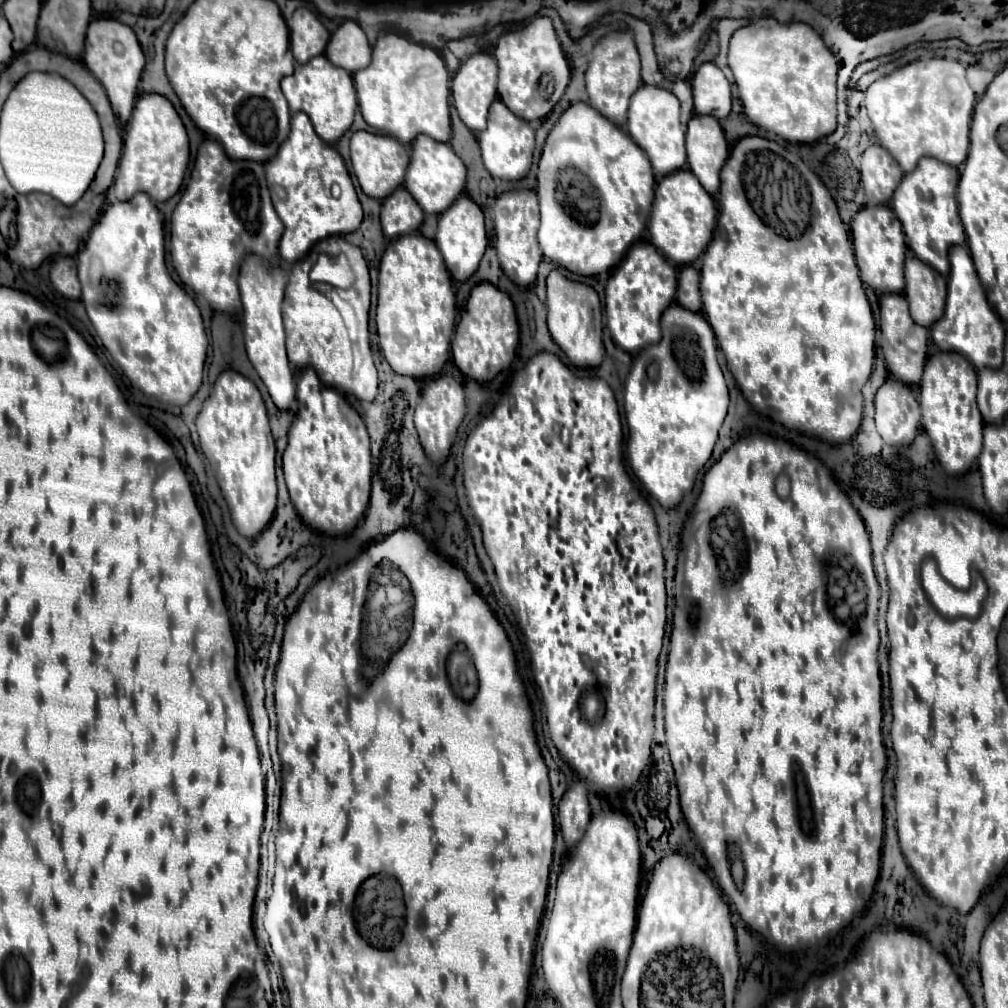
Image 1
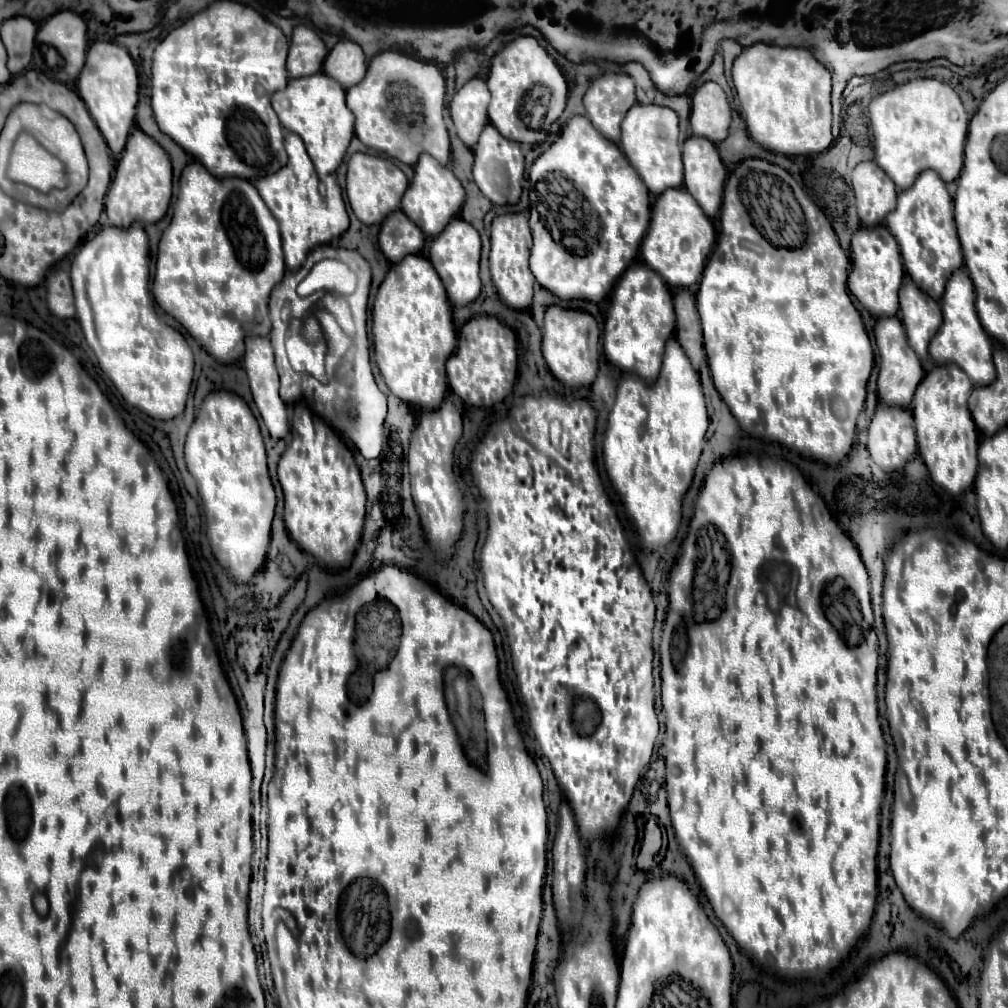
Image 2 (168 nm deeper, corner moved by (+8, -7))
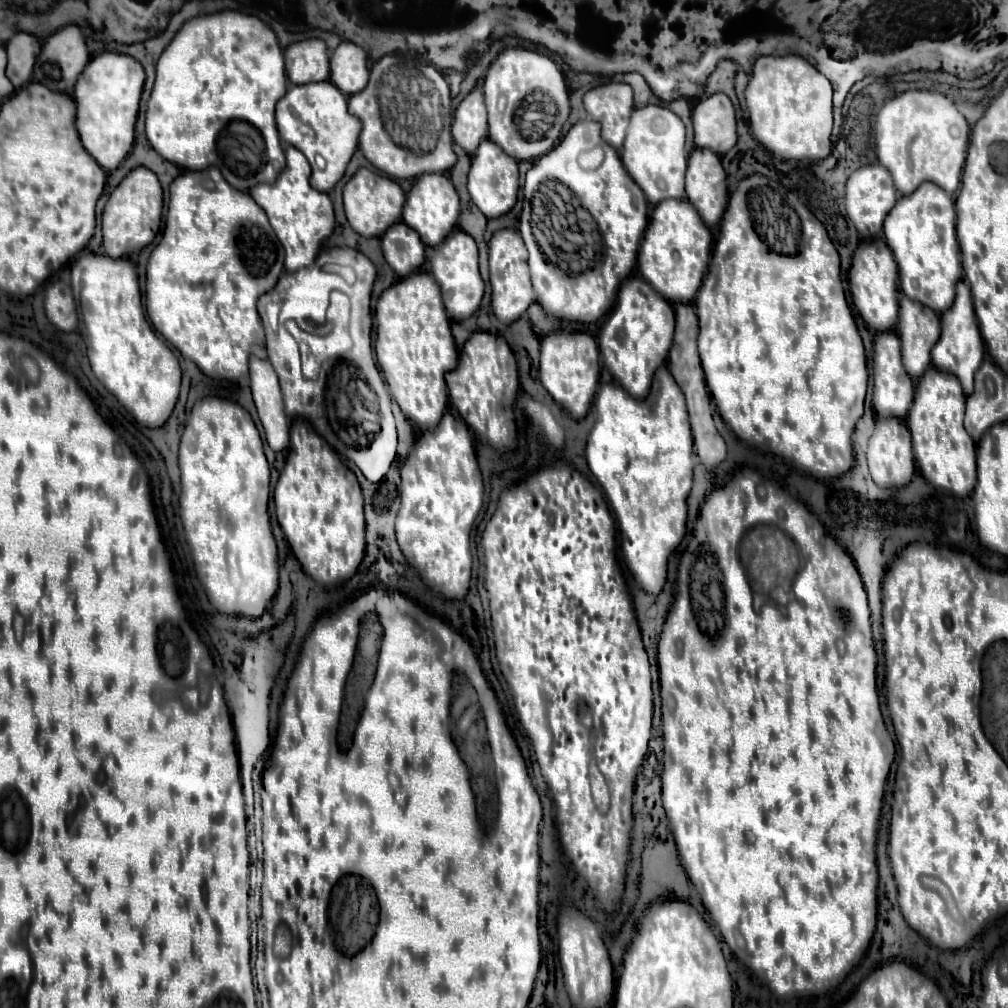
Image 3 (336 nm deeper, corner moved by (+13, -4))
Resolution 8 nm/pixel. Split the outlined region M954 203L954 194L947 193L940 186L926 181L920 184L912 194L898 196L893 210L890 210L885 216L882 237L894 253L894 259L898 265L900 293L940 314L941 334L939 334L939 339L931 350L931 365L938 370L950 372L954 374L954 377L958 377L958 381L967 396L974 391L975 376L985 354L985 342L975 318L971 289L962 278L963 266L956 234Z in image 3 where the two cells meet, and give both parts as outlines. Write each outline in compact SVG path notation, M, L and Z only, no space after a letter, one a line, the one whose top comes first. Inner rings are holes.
M926 181L920 184L912 194L898 196L896 205L885 216L883 223L882 237L894 253L894 259L898 265L900 293L930 307L939 314L948 310L954 303L955 286L963 277L954 203L954 194L947 193L940 186Z
M964 278L955 286L954 303L948 310L940 313L939 318L941 334L931 350L931 365L958 377L965 395L970 395L974 391L975 376L982 364L982 358L984 358L985 342L975 318L971 289Z

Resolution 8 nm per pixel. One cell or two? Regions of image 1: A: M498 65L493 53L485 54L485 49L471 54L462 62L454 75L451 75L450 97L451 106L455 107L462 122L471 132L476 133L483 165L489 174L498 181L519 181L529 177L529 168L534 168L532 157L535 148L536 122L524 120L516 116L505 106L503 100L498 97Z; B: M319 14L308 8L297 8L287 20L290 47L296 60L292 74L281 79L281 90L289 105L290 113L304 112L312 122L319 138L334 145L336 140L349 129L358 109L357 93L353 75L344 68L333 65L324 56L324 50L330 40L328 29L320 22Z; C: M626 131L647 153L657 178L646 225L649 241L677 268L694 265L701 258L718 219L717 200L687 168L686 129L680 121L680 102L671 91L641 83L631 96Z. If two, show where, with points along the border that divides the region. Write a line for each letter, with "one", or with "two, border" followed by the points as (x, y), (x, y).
A: two, border (497, 96), (488, 107), (486, 126), (476, 133)
B: two, border (323, 54), (318, 53), (307, 61), (296, 63)
C: two, border (686, 168), (677, 169), (659, 177)

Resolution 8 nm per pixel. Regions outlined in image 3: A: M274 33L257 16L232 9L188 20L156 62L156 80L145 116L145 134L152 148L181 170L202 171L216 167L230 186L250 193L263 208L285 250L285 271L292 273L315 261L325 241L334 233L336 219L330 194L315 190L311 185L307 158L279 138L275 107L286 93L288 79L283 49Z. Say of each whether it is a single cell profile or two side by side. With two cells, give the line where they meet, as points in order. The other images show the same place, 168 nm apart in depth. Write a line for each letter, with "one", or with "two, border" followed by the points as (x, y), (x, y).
A: two, border (284, 144), (285, 165), (277, 178), (272, 182), (256, 184), (246, 191)

